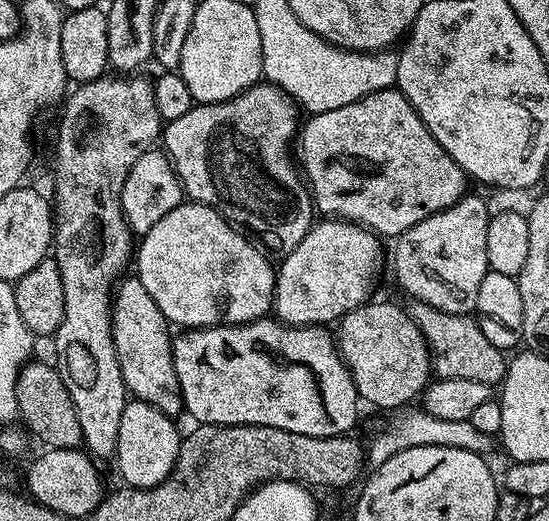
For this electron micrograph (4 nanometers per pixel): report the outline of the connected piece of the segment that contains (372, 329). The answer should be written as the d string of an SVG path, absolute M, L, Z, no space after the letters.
M361 304L337 321L338 354L350 371L359 397L378 408L397 410L421 397L432 380L430 348L420 330L403 308L394 304Z

